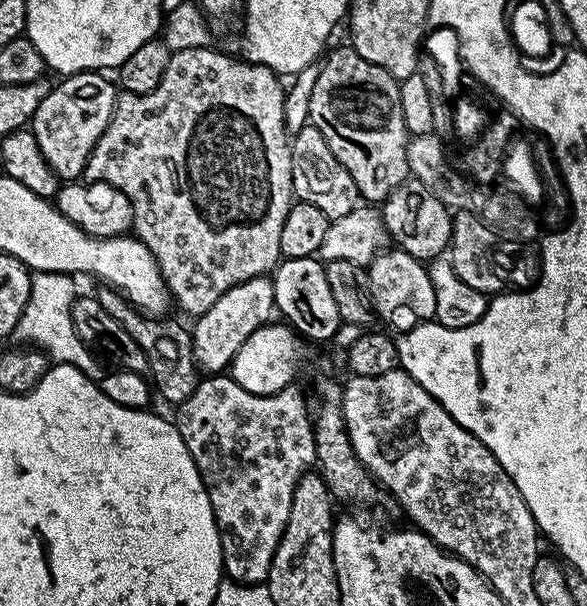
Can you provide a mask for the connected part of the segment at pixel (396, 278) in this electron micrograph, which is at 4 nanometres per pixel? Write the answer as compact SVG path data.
M400 250L378 251L367 265L371 282L373 311L381 316L398 333L409 332L417 324L432 321L435 317L435 288L431 286L428 267L422 261L411 258L411 254Z

